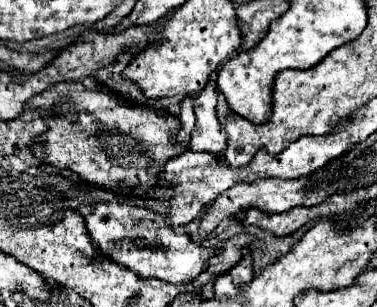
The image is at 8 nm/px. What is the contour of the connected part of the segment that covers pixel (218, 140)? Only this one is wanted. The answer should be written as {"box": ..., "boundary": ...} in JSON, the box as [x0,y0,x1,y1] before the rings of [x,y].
{"box":[189,82,227,158],"boundary":[[[211,82],[195,100],[197,124],[191,132],[189,148],[191,150],[205,150],[209,154],[217,154],[217,158],[223,158],[227,138],[221,132],[217,114],[215,114],[215,104],[217,104],[217,88],[215,88],[215,82]]]}

